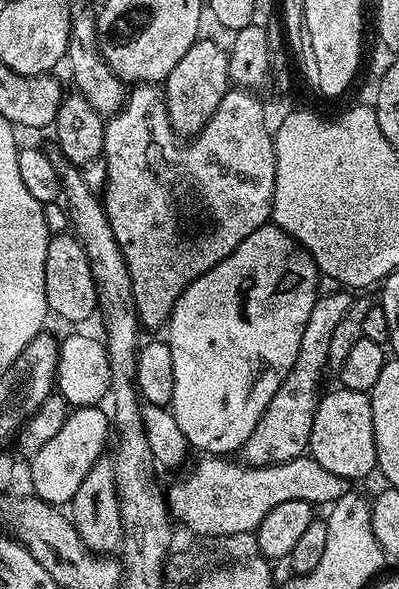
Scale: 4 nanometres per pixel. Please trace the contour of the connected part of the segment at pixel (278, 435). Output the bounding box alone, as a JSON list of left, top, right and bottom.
[240,288,351,466]

